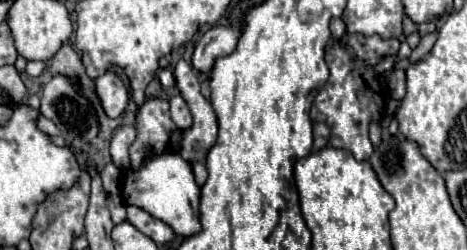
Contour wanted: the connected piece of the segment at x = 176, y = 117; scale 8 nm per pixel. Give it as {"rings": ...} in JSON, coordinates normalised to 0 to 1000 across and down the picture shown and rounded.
{"rings":[[[388,376],[370,384],[370,392],[362,400],[362,416],[366,416],[366,480],[383,504],[383,520],[405,512],[413,480],[409,480],[409,448],[405,448],[392,384],[388,384]]]}

